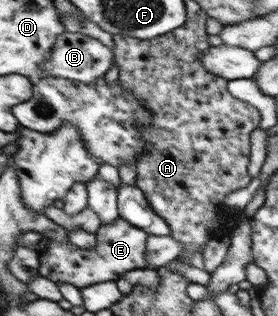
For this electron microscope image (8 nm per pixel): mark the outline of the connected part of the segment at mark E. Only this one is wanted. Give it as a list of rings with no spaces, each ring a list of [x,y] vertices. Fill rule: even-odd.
[[[118,217],[113,223],[102,225],[96,233],[97,245],[93,249],[79,249],[69,241],[49,240],[50,246],[39,252],[39,274],[55,283],[69,283],[79,289],[103,283],[117,282],[121,274],[133,269],[148,267],[145,259],[148,233],[135,227],[125,218]]]

